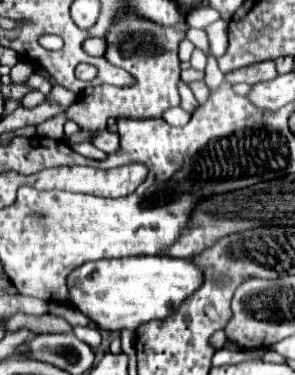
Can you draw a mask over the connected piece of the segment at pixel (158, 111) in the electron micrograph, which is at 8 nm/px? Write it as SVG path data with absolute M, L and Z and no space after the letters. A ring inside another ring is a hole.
M119 18L115 26L107 32L107 50L105 60L127 70L137 78L135 86L95 86L85 94L79 94L79 102L71 104L65 114L57 114L47 118L37 126L39 136L63 140L63 124L65 120L75 120L81 128L105 128L107 118L159 118L167 108L179 106L179 44L185 40L189 24L179 22L179 26L155 26L155 22L147 22L147 18ZM85 108L89 112L85 112Z

